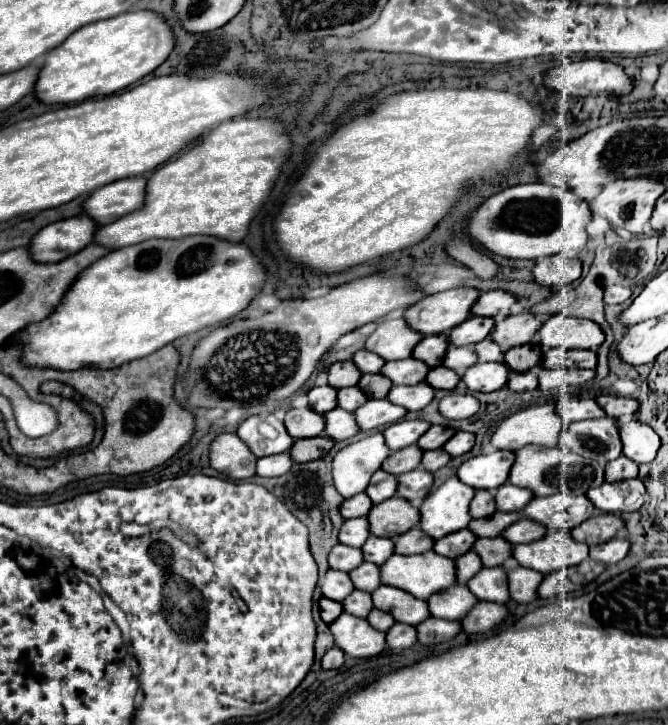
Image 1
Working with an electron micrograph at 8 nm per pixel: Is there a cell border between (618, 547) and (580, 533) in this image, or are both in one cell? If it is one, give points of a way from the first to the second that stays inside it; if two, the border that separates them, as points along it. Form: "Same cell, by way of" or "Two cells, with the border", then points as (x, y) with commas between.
Two cells, with the border (590, 546), (604, 544), (605, 542), (608, 542), (609, 540), (616, 538), (618, 535), (623, 535)

